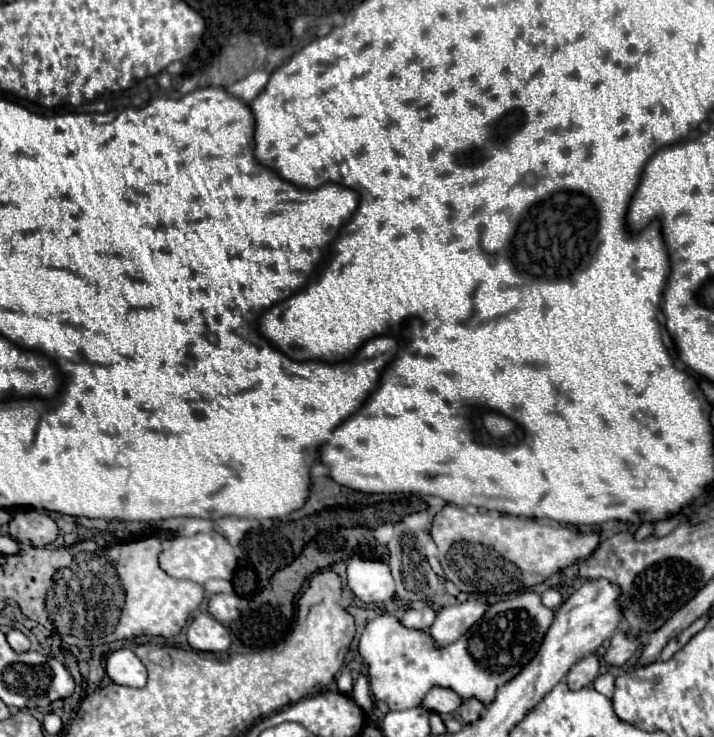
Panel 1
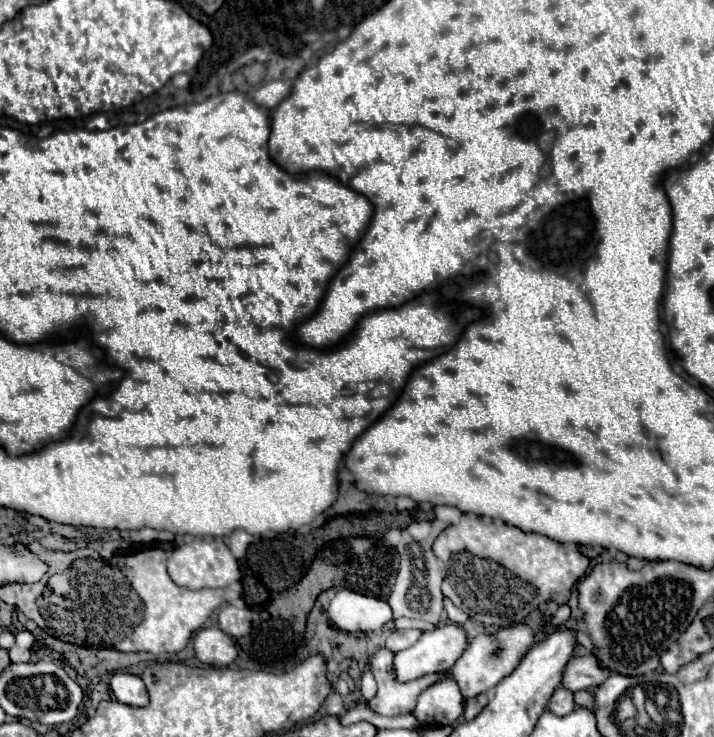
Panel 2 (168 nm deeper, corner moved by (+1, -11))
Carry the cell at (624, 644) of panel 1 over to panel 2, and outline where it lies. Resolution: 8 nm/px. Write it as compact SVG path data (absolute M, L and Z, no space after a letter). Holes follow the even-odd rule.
M581 656L581 658L571 658L567 662L567 668L561 678L561 686L577 692L577 690L593 690L599 686L605 678L609 676L607 670L599 668L599 662L595 656Z

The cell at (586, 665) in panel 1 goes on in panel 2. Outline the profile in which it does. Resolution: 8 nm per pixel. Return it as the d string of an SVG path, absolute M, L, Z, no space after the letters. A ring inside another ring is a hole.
M557 688L547 704L547 710L553 712L555 716L567 716L575 710L575 704L573 704L573 692L565 690L565 688Z

